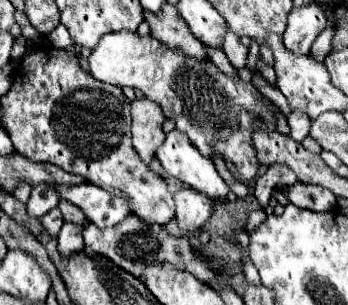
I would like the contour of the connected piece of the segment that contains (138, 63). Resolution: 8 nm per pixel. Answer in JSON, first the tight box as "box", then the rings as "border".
{"box":[88,32,276,182],"border":[[[112,32],[104,34],[98,46],[92,50],[88,58],[90,74],[114,86],[130,86],[140,88],[146,98],[160,102],[164,106],[164,114],[176,120],[176,128],[188,134],[190,142],[202,150],[208,158],[212,154],[220,154],[222,158],[230,158],[244,182],[252,180],[258,170],[256,152],[252,146],[252,130],[256,130],[254,116],[266,120],[268,128],[276,126],[276,118],[272,106],[264,106],[260,102],[262,94],[242,80],[236,82],[224,76],[212,62],[196,62],[192,58],[184,58],[176,50],[164,50],[160,42],[154,38],[154,56],[152,56],[152,38],[140,38],[136,32]]]}

